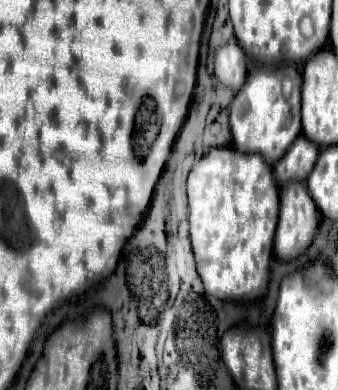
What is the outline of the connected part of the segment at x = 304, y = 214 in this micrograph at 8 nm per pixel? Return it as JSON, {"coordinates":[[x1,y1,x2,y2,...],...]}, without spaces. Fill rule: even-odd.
{"coordinates":[[292,180,280,188,280,218,274,238,274,252,280,260,300,256,312,242,320,222,318,208,304,182]]}

